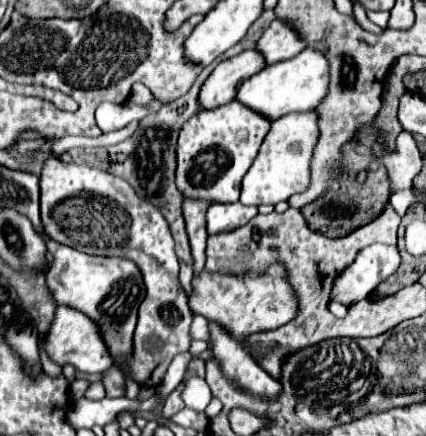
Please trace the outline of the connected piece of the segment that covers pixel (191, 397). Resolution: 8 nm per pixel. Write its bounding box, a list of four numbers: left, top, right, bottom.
[182,377,212,413]

